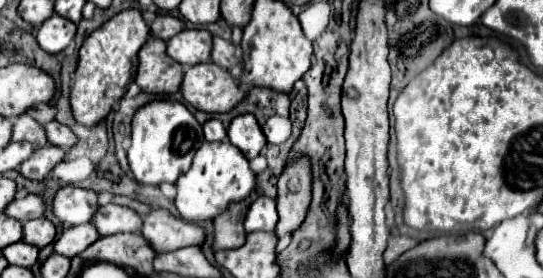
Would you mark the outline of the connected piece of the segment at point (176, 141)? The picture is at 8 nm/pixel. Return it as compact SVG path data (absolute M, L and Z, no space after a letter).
M164 99L150 101L140 107L132 119L132 145L128 149L130 171L134 179L144 185L176 183L176 179L190 169L192 157L202 143L202 125L184 103Z

